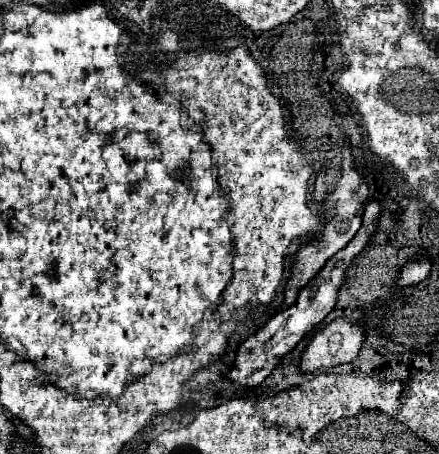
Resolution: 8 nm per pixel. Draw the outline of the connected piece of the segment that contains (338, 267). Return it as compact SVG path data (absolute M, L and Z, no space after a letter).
M369 202L365 206L365 212L363 212L363 226L359 228L357 236L343 248L339 250L331 260L327 260L327 264L323 266L323 270L299 292L297 296L297 302L281 312L277 312L261 330L257 330L257 334L253 334L251 338L247 338L239 350L237 350L237 358L235 358L235 366L233 370L227 374L229 380L233 382L239 382L243 386L257 386L263 382L265 376L271 374L271 370L277 366L277 362L281 360L281 356L285 356L289 350L295 348L295 344L315 326L319 324L335 306L335 300L337 300L337 288L341 286L343 282L343 276L345 276L345 270L349 268L351 260L363 250L363 246L369 242L371 234L375 232L375 224L377 224L377 218L379 218L379 202Z

